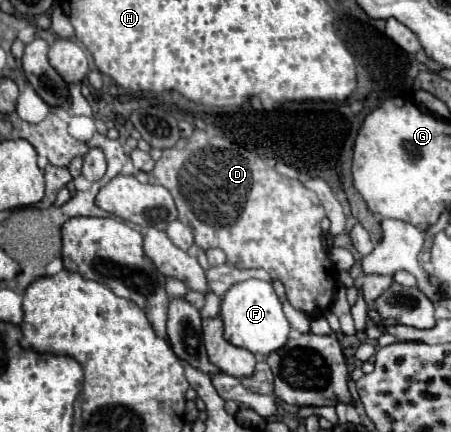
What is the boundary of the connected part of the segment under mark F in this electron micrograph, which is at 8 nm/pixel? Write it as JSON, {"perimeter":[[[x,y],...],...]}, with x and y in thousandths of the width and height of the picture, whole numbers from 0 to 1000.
{"perimeter":[[[541,648],[514,662],[514,671],[497,681],[488,731],[497,745],[497,782],[506,782],[506,792],[519,801],[554,810],[559,819],[594,824],[639,792],[643,750],[625,722],[625,704],[599,653]]]}

